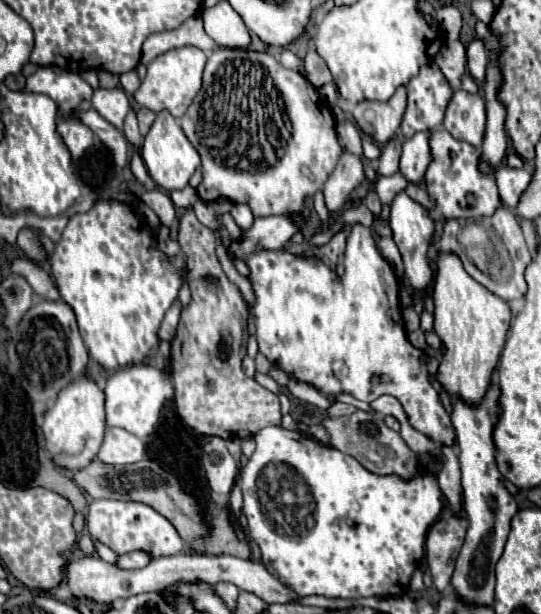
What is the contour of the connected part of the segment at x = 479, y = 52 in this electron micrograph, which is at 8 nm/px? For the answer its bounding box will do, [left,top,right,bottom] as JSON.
[467,39,487,83]

